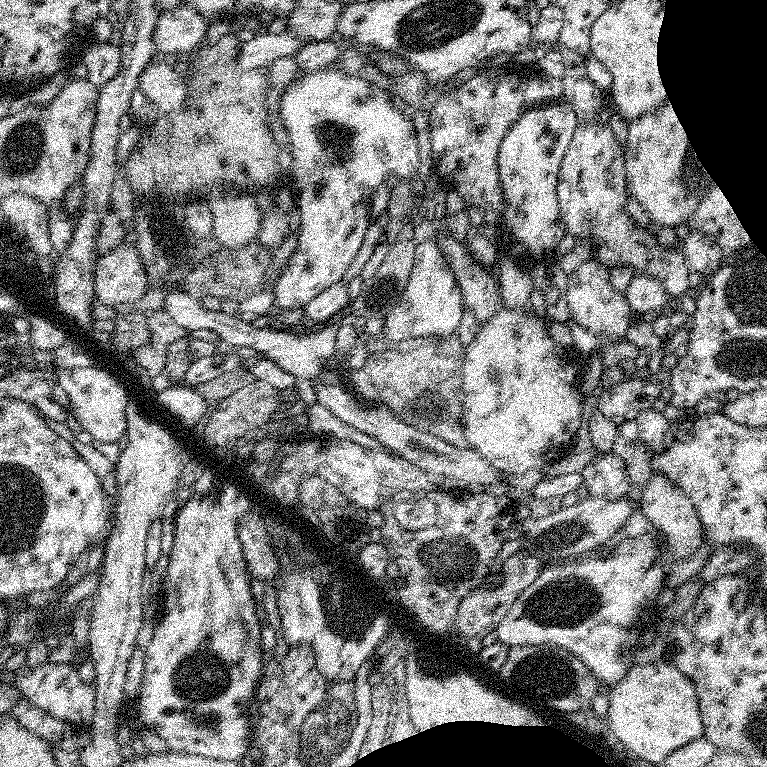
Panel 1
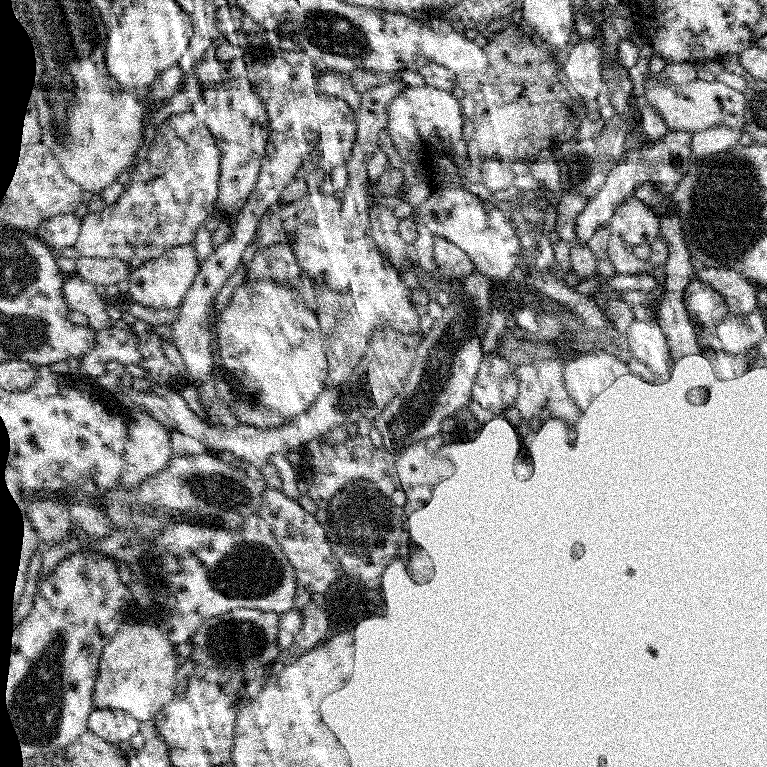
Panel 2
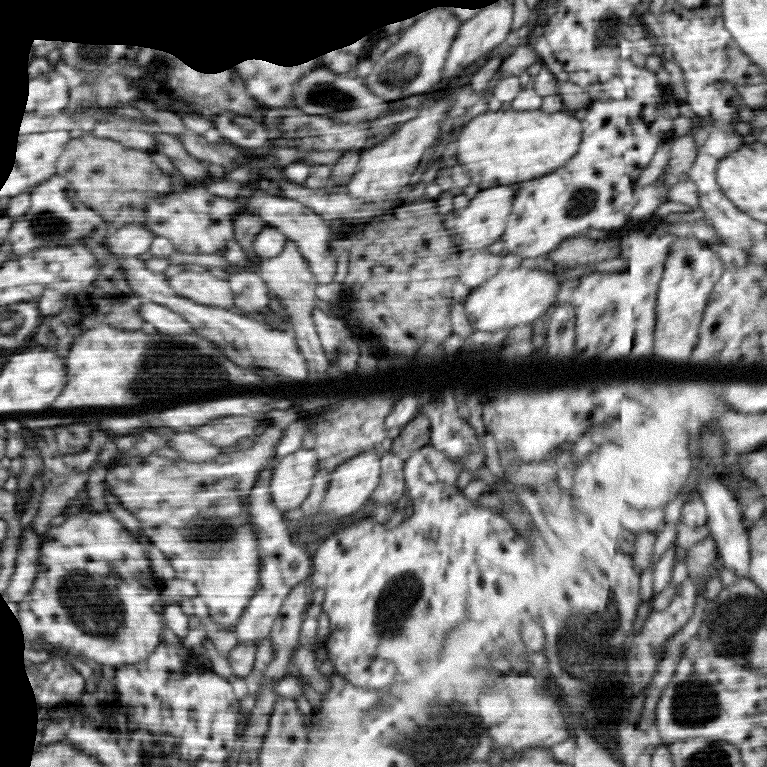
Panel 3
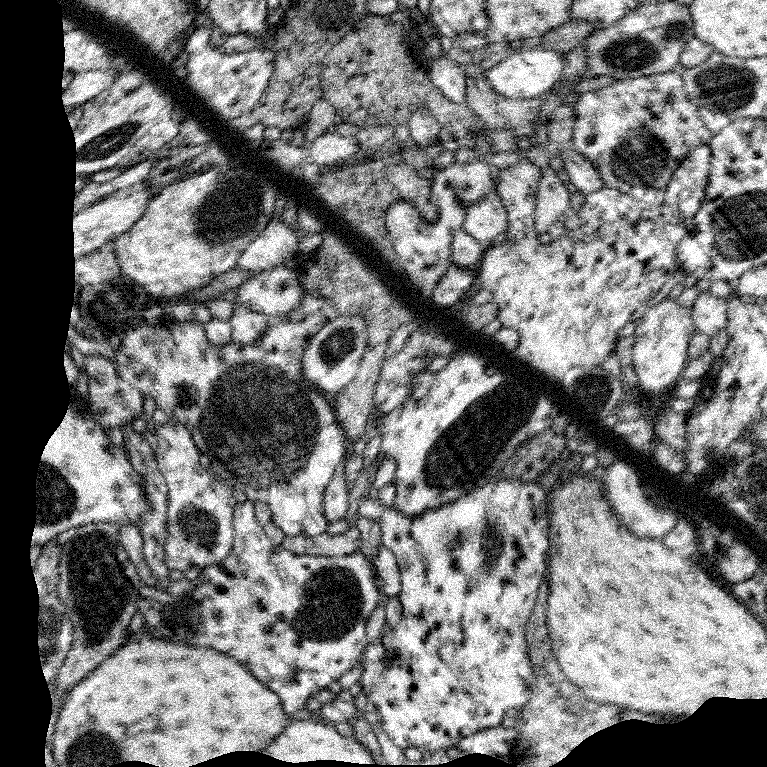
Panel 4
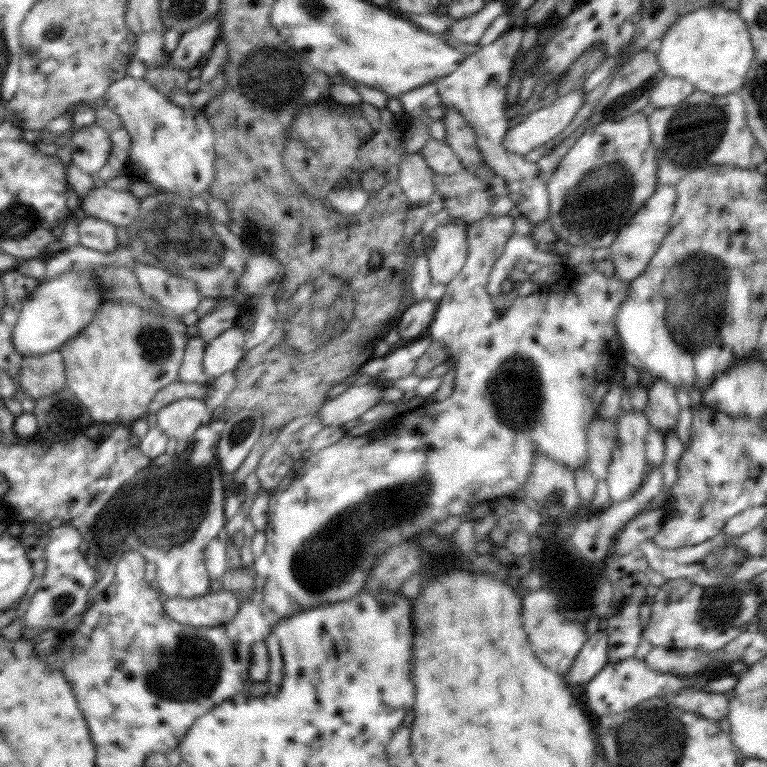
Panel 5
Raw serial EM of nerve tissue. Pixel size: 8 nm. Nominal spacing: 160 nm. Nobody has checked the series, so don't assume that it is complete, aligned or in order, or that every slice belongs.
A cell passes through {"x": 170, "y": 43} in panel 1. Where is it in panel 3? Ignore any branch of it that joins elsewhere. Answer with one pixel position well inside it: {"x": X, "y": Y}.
{"x": 382, "y": 172}

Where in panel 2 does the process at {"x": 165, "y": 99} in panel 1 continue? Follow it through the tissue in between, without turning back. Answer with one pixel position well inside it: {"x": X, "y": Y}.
{"x": 582, "y": 63}

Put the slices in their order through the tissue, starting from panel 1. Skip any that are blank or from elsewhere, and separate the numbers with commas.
1, 2, 3, 4, 5

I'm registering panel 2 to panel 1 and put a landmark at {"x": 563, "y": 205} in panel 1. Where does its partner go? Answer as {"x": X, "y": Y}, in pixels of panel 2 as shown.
{"x": 208, "y": 175}

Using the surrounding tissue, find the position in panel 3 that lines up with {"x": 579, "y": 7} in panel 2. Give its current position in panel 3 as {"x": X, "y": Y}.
{"x": 336, "y": 197}

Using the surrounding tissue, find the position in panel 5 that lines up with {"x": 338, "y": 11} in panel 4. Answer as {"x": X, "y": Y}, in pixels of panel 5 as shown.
{"x": 277, "y": 83}

